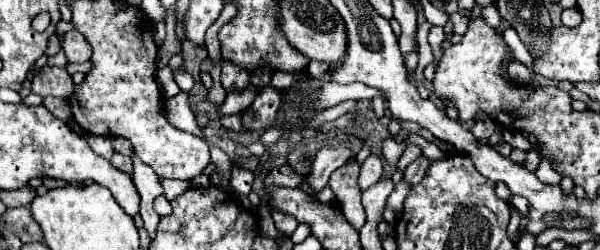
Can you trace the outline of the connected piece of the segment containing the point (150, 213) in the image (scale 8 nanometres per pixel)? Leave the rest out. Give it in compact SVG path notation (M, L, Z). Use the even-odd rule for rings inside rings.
M133 156L133 182L141 194L141 218L145 222L145 230L149 230L149 234L155 234L155 228L159 224L159 214L155 214L153 210L153 200L157 196L163 196L163 186L159 182L159 176L153 172L153 168L149 168L147 164L143 164L137 156Z

